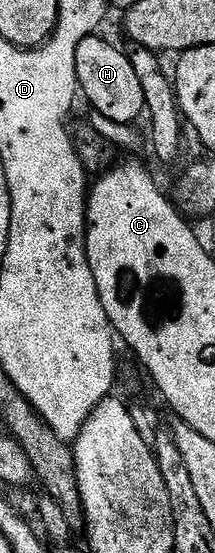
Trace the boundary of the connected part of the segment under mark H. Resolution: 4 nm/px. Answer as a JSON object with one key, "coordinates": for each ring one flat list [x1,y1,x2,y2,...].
{"coordinates":[[94,36,83,40,83,44,79,44,79,52,75,52,77,85,80,93,93,105,94,115,107,116,107,120,115,120,115,124,124,126,136,123,136,118,146,113,145,97,139,84,139,76,135,76,135,68,131,64,129,54,101,37]]}

